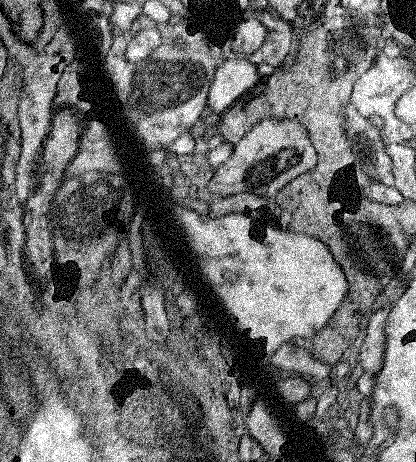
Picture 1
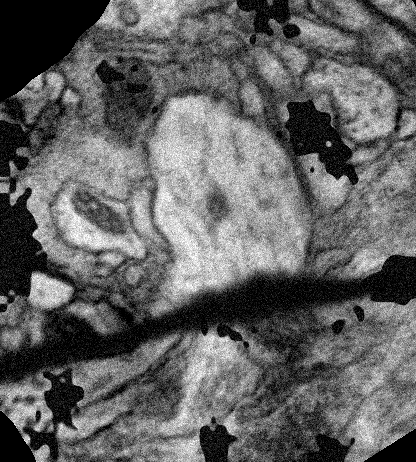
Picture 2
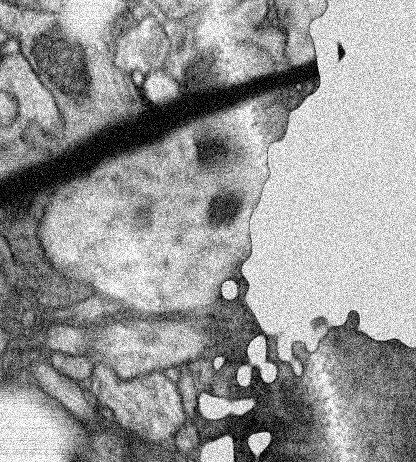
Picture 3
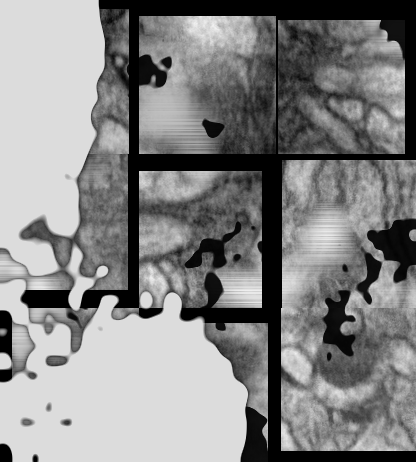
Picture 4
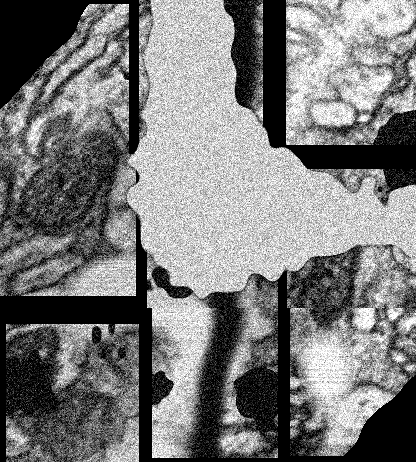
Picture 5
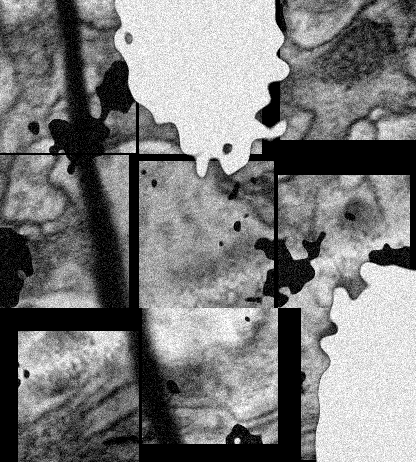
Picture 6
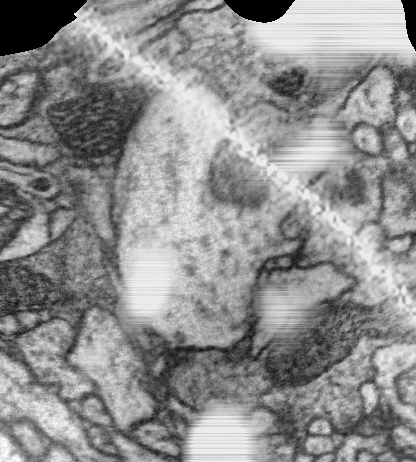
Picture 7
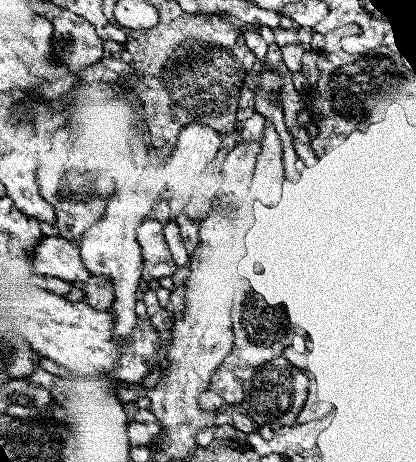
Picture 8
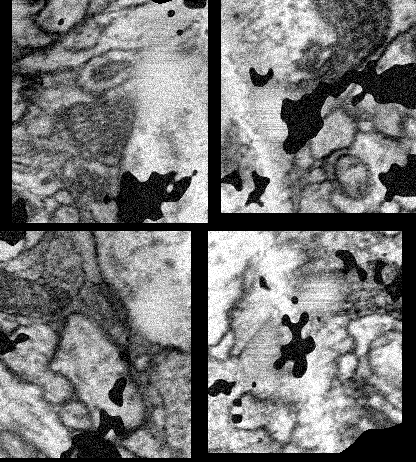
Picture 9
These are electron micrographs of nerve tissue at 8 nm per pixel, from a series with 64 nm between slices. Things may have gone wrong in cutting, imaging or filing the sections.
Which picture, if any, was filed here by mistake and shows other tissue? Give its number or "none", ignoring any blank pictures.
8

